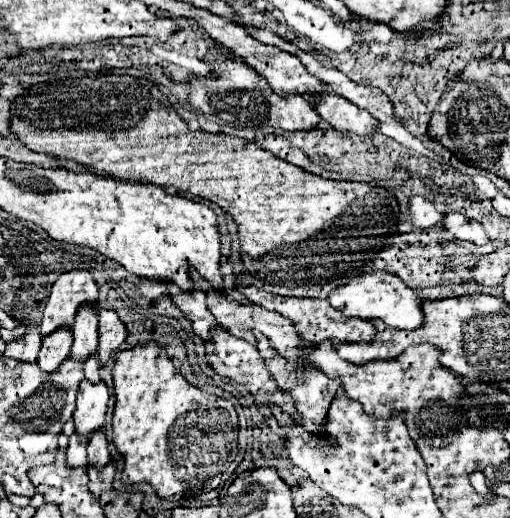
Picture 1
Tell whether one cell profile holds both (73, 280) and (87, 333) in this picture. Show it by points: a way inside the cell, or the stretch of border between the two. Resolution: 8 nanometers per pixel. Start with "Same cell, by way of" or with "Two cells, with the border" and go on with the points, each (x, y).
Two cells, with the border (71, 330), (74, 326), (76, 315), (78, 314), (78, 311), (81, 309), (81, 306), (88, 304), (91, 307), (96, 307)

